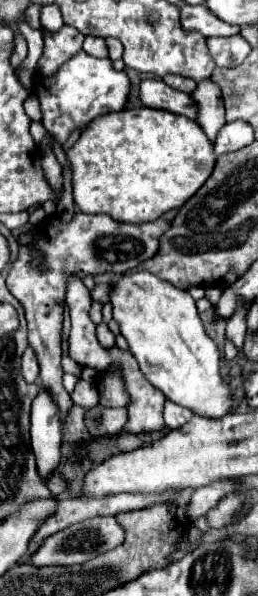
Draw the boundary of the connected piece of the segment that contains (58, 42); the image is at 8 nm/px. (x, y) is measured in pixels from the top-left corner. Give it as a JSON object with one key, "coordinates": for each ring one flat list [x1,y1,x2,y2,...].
{"coordinates":[[65,25,61,31,53,35,43,31,43,37,45,37,45,49,39,59,37,71,45,77,49,77,51,73,57,73,59,65,67,63,67,59,79,53,85,39,75,27,69,27,69,25]]}

